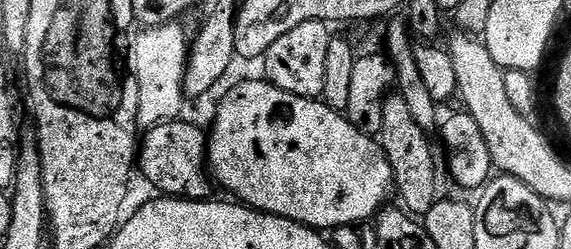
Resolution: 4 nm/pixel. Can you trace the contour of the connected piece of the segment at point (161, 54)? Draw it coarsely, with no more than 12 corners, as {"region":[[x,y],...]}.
{"region":[[179,22],[135,36],[137,124],[181,118],[189,36]]}

